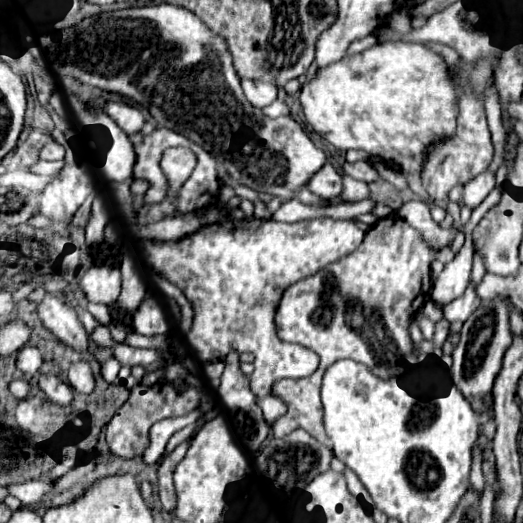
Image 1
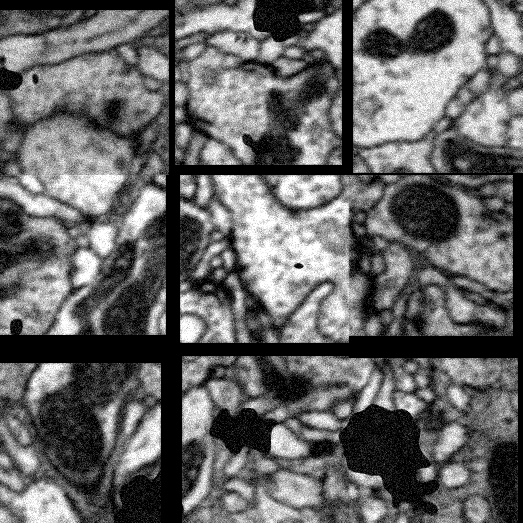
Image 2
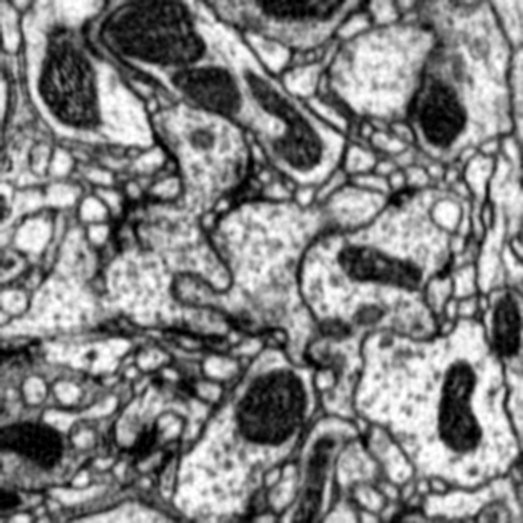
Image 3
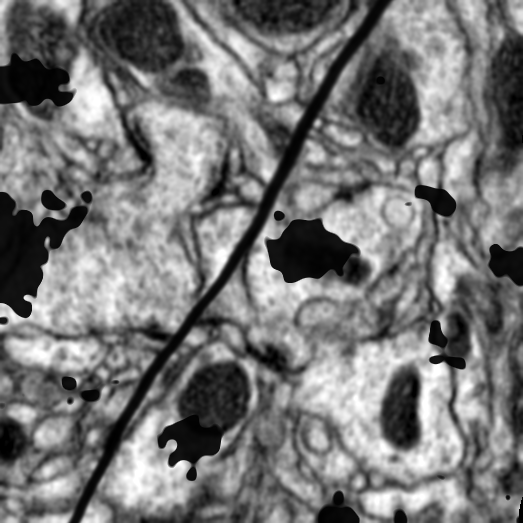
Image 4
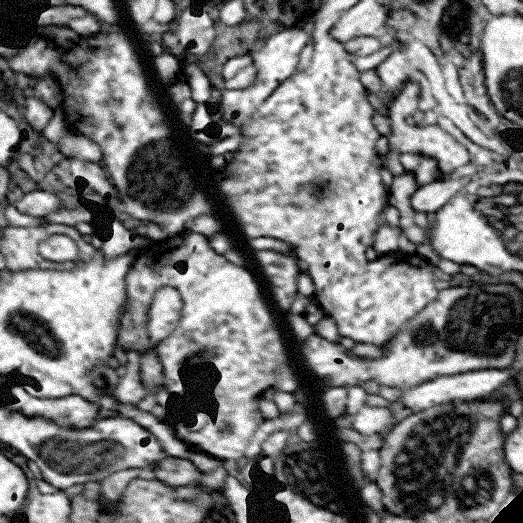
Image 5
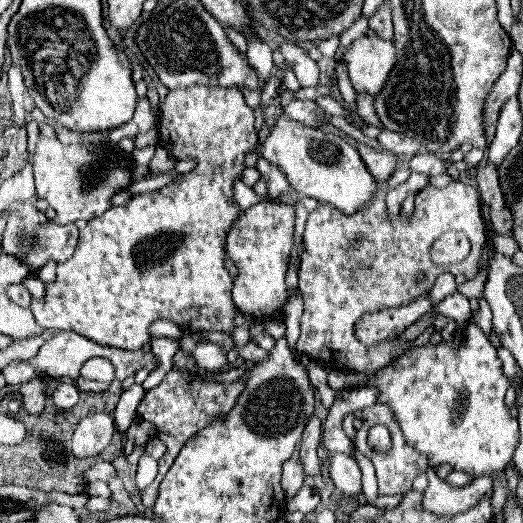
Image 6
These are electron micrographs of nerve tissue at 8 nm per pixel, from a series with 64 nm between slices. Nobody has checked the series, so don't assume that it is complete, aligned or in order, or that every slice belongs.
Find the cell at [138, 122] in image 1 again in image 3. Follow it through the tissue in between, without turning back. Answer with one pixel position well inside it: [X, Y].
[143, 88]

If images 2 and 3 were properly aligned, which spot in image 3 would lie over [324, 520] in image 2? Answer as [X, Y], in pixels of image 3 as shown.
[7, 242]

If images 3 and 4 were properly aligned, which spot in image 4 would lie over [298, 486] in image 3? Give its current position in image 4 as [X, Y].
[237, 478]

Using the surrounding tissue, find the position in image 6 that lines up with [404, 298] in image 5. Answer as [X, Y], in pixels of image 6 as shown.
[194, 115]

